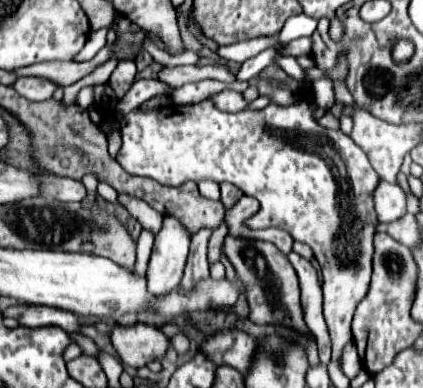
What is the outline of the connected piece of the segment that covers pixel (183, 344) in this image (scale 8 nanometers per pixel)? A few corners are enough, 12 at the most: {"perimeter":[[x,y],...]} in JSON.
{"perimeter":[[179,332],[171,343],[179,354],[186,354],[190,341],[183,332]]}

